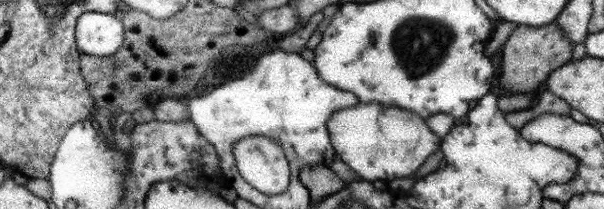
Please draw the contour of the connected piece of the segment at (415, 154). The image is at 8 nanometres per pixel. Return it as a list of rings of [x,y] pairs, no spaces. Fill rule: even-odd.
[[[359,103],[356,107],[337,111],[328,122],[331,144],[340,158],[362,181],[375,180],[386,184],[396,178],[412,176],[426,158],[440,148],[440,140],[428,129],[423,117],[402,112],[396,106],[387,108],[376,104]]]

